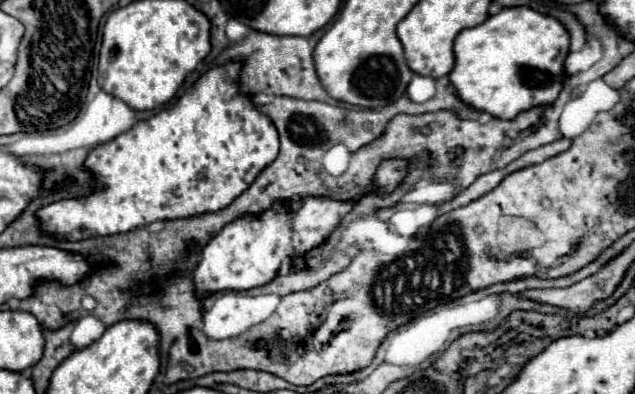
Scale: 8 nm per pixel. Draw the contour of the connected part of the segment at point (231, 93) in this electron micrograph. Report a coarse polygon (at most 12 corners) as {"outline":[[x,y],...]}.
{"outline":[[214,67],[88,155],[100,189],[40,209],[78,241],[230,205],[278,155]]}

